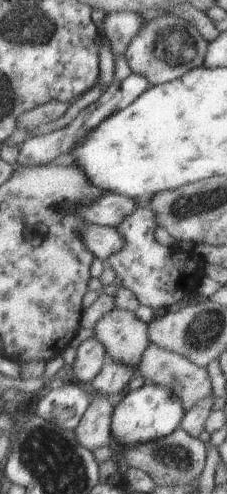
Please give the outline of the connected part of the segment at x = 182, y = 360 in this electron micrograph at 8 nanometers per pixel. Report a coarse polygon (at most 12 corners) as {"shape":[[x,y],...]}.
{"shape":[[156,343],[138,374],[172,391],[186,412],[211,394],[204,367]]}

